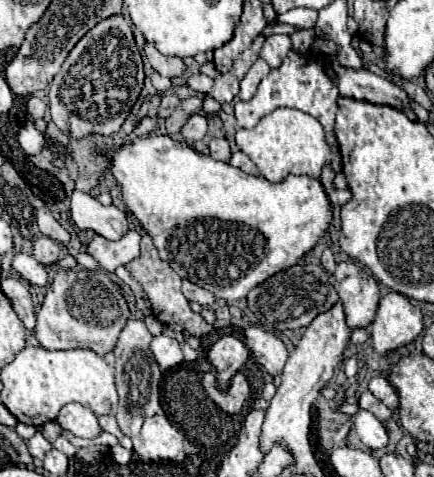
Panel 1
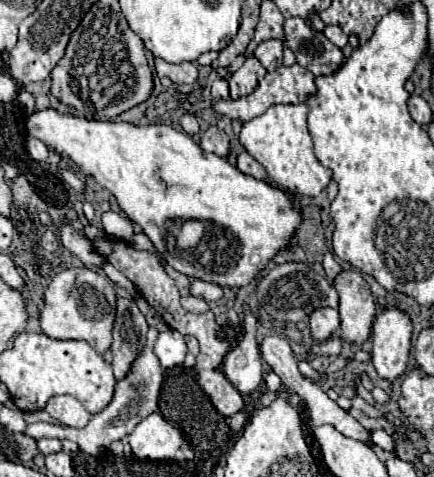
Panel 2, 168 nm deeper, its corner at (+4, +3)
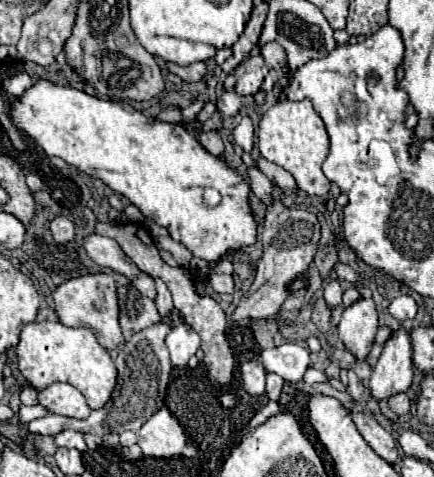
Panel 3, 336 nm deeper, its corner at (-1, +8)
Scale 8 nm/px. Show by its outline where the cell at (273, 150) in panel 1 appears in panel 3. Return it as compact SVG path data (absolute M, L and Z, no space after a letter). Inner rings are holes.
M280 98L270 110L266 110L258 126L258 150L266 160L290 172L296 180L298 190L304 190L310 196L324 196L330 190L330 182L320 168L328 154L328 134L310 100L294 102Z

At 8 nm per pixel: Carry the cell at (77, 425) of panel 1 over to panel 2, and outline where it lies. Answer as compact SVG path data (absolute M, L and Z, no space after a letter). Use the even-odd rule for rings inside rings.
M55 395L47 401L45 411L59 423L69 427L85 427L89 423L89 413L85 407L71 395Z

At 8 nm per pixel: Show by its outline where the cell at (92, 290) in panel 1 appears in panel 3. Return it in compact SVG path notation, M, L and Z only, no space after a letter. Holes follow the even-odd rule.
M98 272L98 274L78 276L74 280L66 280L64 284L60 284L54 290L52 298L54 298L54 304L56 304L56 314L58 314L58 318L64 326L90 328L94 332L94 336L98 338L100 346L104 346L106 350L112 350L112 348L118 348L120 344L124 344L120 326L118 326L116 282L110 274Z

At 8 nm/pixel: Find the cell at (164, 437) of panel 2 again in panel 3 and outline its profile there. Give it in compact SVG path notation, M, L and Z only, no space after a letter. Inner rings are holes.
M160 408L144 426L138 430L138 446L143 456L152 458L172 458L180 456L186 446L186 434L178 420L168 412L168 408Z

